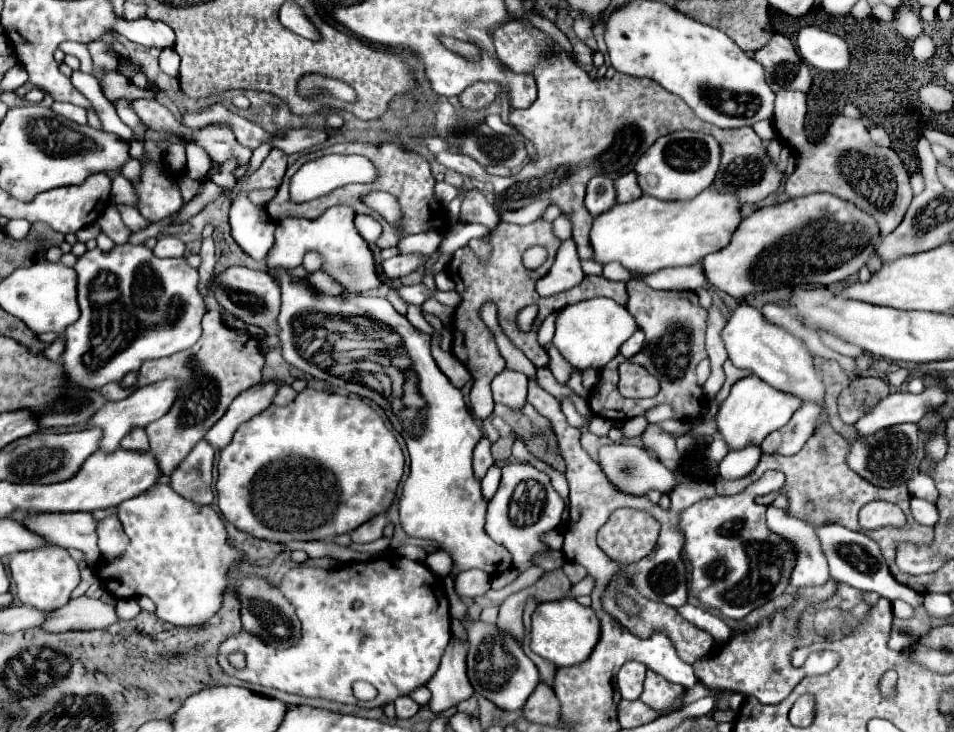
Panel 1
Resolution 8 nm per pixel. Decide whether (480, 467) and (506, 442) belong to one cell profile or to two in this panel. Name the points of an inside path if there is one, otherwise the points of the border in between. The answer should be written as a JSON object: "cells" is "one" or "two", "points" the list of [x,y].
{"cells":"two","points":[[491,444],[491,454],[495,462]]}

